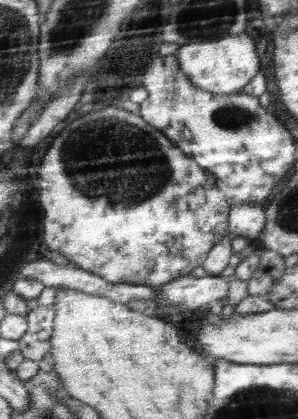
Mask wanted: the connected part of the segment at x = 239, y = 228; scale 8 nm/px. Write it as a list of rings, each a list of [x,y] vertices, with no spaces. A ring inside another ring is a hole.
[[[249,202],[233,203],[231,215],[232,235],[247,238],[259,238],[268,222],[265,205],[253,205]]]

